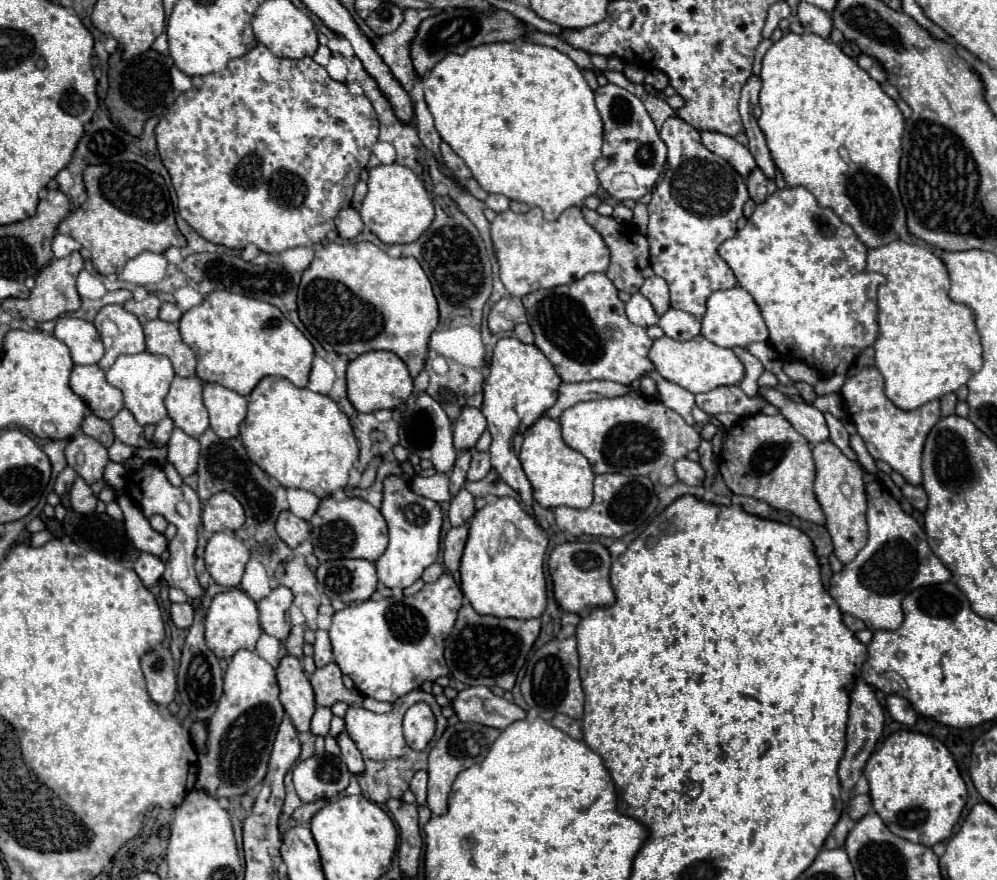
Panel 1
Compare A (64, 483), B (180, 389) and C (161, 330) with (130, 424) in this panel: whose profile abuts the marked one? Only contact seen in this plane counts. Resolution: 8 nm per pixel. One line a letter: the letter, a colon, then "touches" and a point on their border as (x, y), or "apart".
A: apart
B: apart
C: apart

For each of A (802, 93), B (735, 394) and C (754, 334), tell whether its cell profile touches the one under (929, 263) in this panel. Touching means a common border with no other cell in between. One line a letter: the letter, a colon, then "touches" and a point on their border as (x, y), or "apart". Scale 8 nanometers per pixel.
A: touches (891, 241)
B: apart
C: apart

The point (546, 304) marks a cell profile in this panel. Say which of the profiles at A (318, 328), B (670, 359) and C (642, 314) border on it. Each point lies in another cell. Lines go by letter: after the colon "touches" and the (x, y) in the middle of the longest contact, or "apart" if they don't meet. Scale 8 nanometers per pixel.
A: apart
B: touches (650, 358)
C: touches (630, 320)

